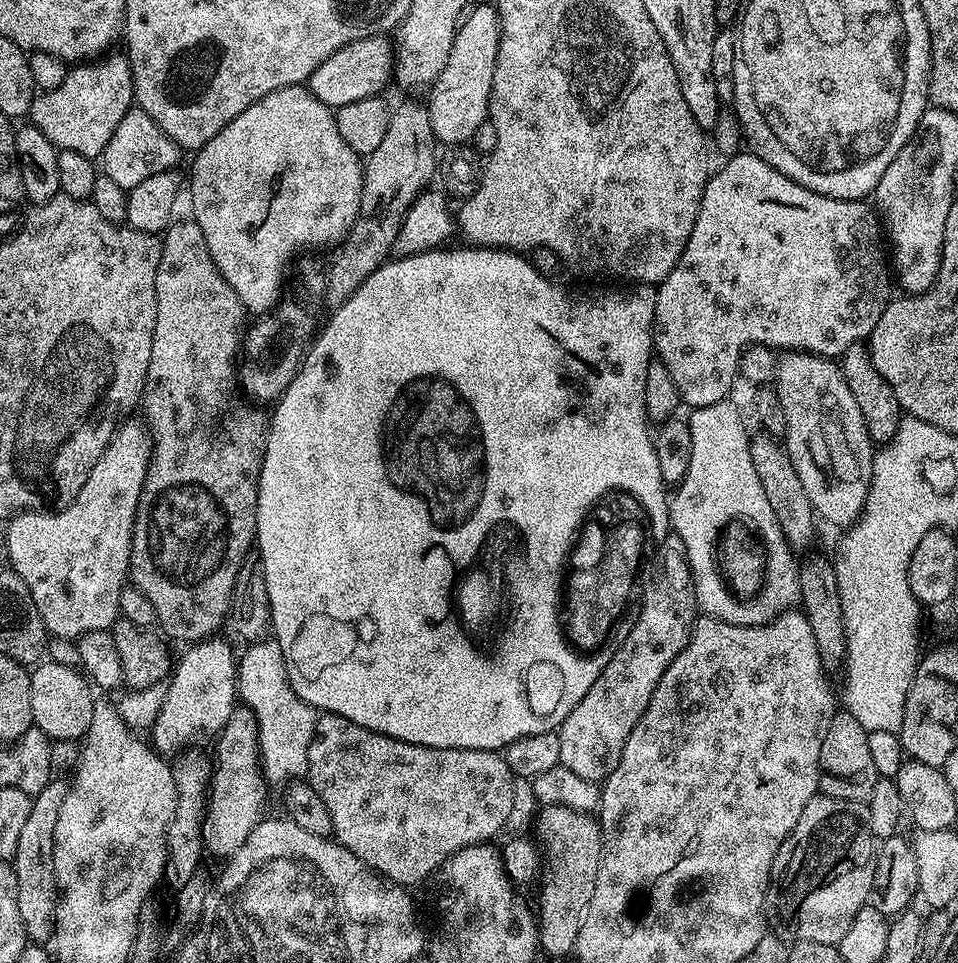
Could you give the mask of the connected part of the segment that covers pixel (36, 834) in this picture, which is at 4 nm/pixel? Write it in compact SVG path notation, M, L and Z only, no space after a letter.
M63 779L49 780L42 791L32 796L30 815L18 838L16 856L10 861L12 869L16 871L16 901L18 914L22 914L24 934L36 946L47 945L56 930L58 889L54 874L54 829L58 827L58 810L62 810L62 802L66 802L69 789L69 785L60 780Z

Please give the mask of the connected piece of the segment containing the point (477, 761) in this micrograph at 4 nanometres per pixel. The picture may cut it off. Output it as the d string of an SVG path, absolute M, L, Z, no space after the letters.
M320 714L316 717L314 738L310 742L308 751L308 770L306 783L315 790L318 798L326 805L332 823L332 836L336 843L341 844L350 854L354 854L367 868L373 868L385 880L392 880L395 884L413 886L419 880L424 880L428 875L435 873L448 861L453 853L471 844L481 844L491 841L491 836L501 835L510 818L510 810L514 801L515 779L510 766L499 751L487 752L486 750L470 750L469 748L427 748L410 742L402 742L398 738L390 738L386 734L378 734L374 730L366 730L366 726L358 726L358 722L350 722L341 716Z

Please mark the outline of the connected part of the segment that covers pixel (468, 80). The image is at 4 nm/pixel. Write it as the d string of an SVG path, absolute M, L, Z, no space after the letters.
M491 3L474 8L461 19L460 28L454 34L454 46L450 46L450 58L446 58L446 66L442 66L438 78L432 81L432 93L426 97L430 126L441 145L467 145L478 126L488 119L490 90L500 45L500 16Z

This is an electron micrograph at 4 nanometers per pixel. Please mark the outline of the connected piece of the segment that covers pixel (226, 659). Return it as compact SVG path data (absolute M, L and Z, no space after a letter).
M209 638L191 645L192 648L180 661L175 661L171 669L171 679L167 681L168 689L166 698L162 702L162 710L158 718L152 723L150 729L150 740L157 752L169 754L176 751L186 740L192 740L195 736L219 734L222 726L226 726L226 718L230 718L232 709L238 700L238 689L236 686L237 657L232 656L232 648L221 638Z

